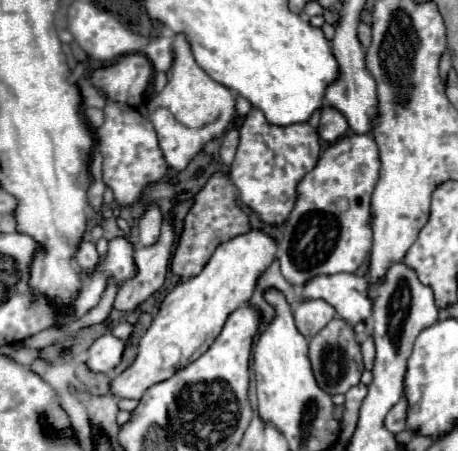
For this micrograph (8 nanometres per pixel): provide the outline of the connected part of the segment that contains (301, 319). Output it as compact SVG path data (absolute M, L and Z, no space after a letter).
M306 300L294 310L294 322L304 338L314 338L332 318L336 310L324 300Z

